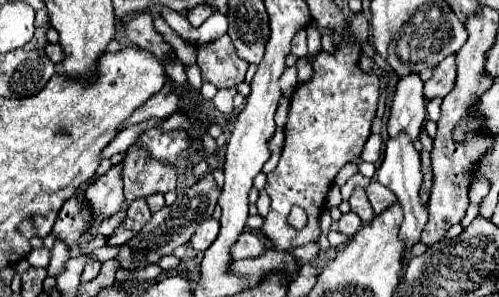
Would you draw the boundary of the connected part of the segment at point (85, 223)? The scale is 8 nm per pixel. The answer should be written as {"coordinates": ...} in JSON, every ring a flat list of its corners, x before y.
{"coordinates":[[70,198,58,214,58,220,54,224,54,236,62,238,68,246,84,246,98,234,108,238,122,220,124,220,124,212,116,212,114,216,92,226,86,200]]}

